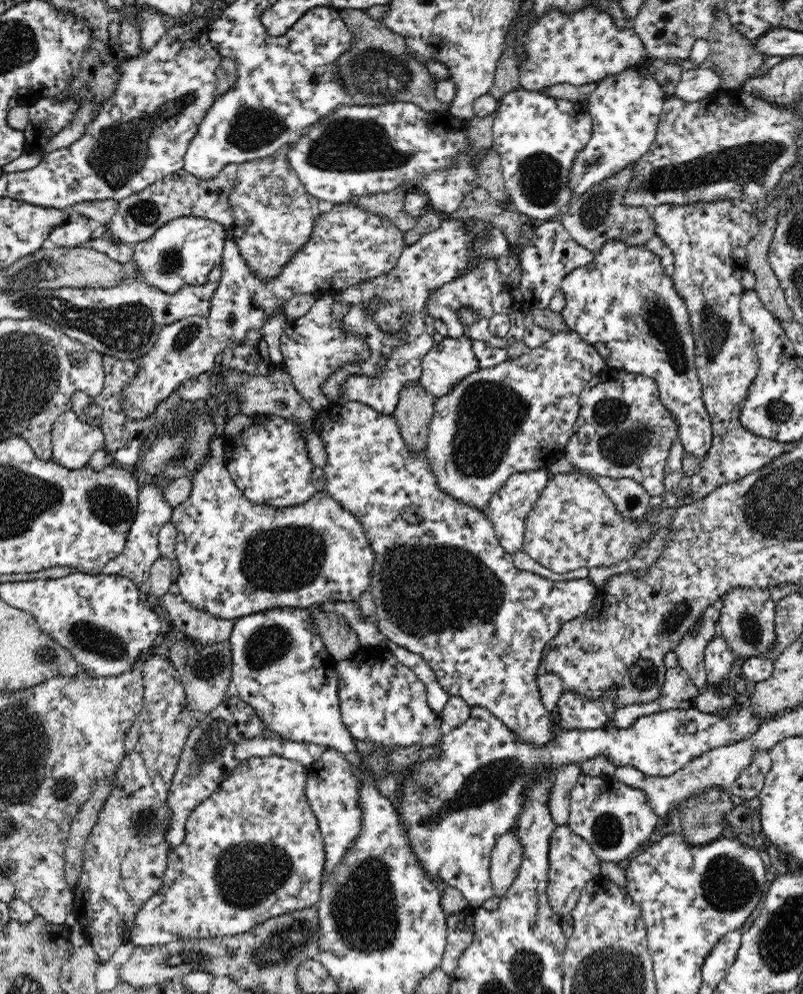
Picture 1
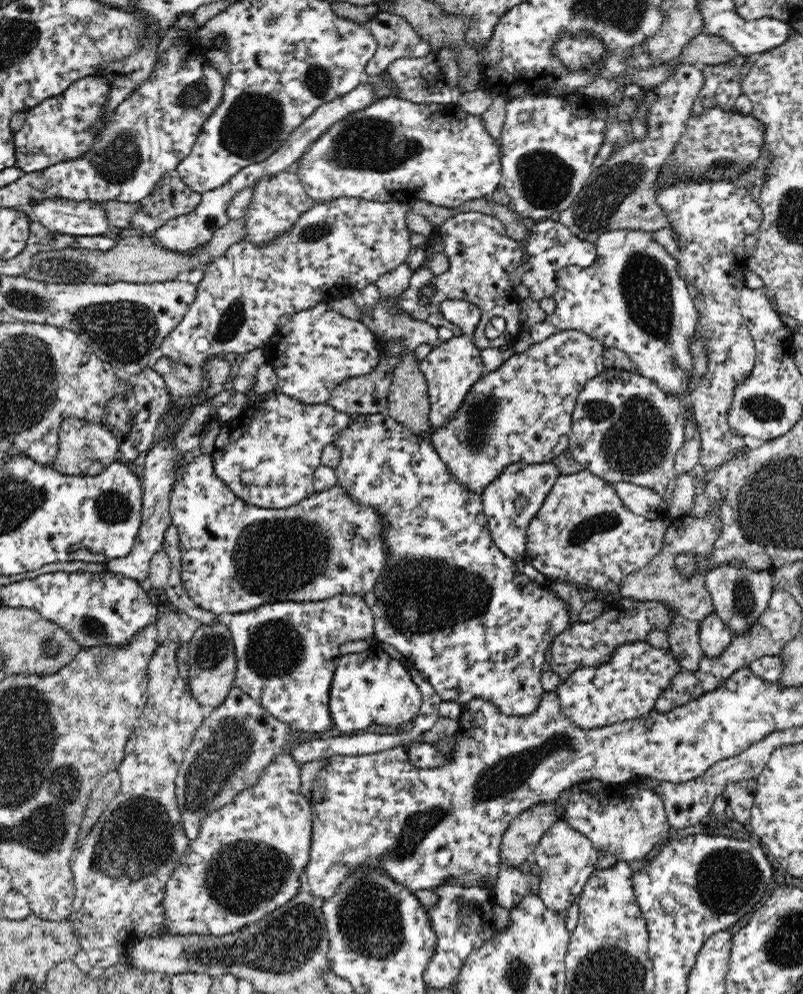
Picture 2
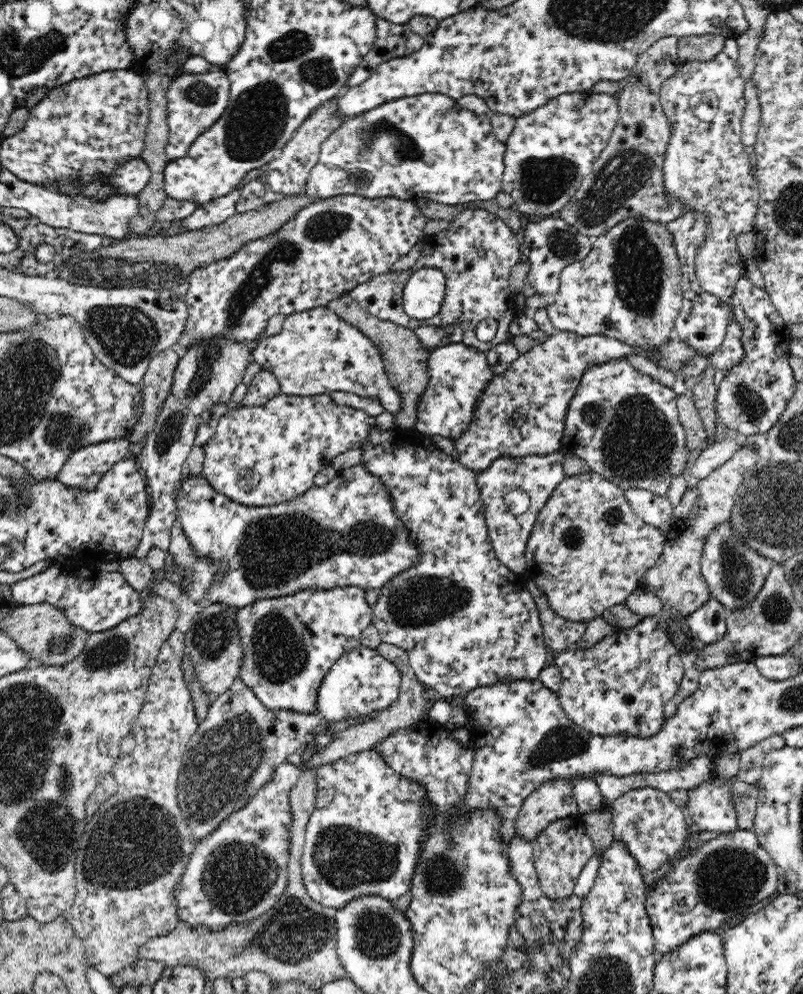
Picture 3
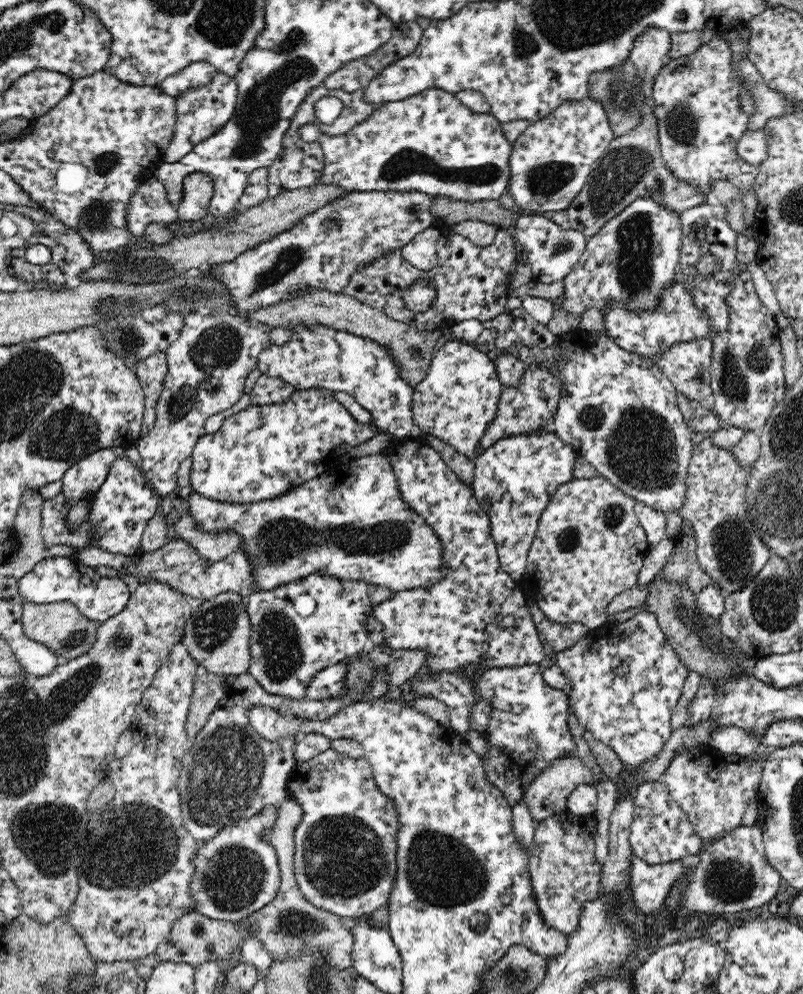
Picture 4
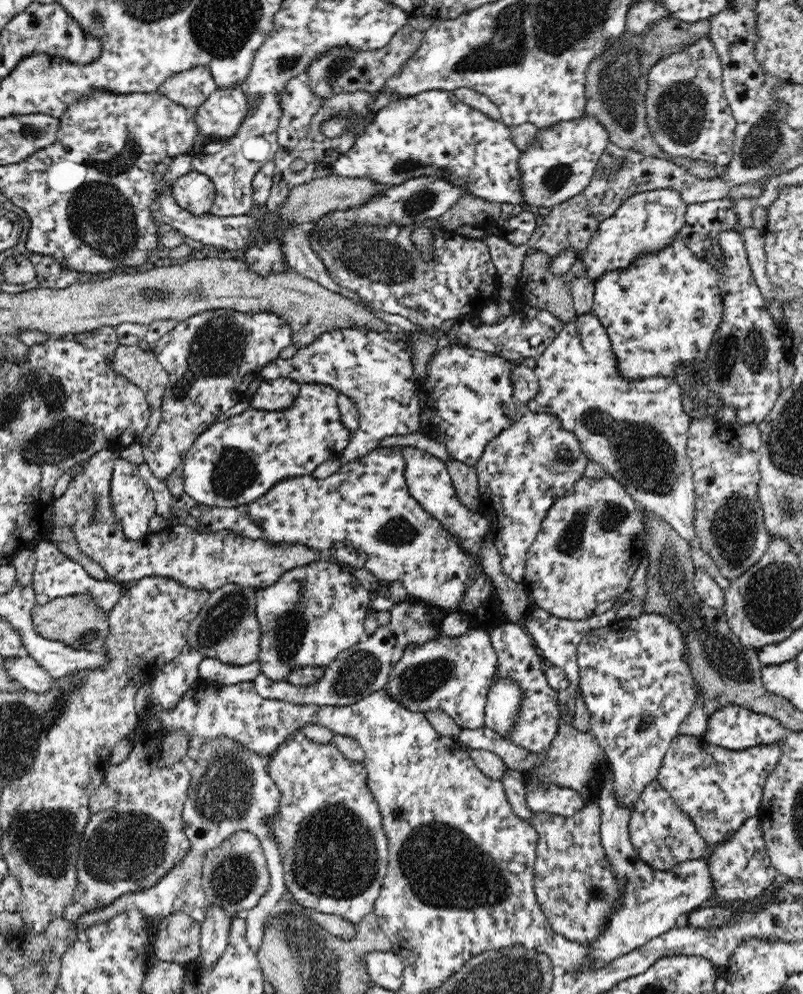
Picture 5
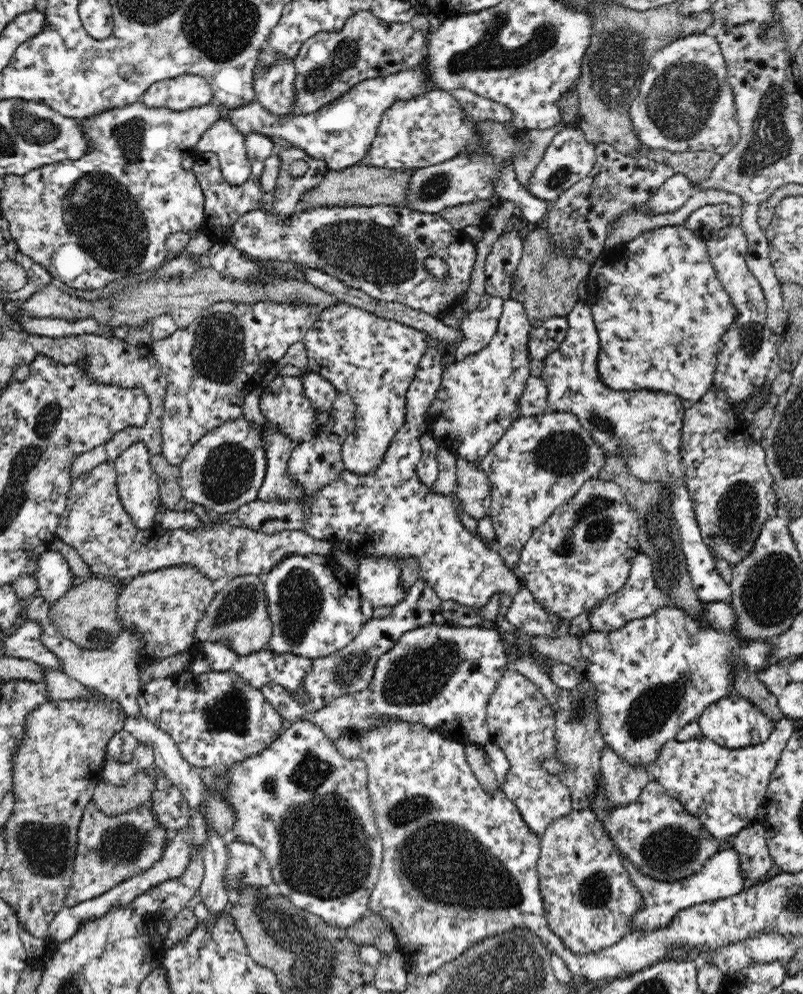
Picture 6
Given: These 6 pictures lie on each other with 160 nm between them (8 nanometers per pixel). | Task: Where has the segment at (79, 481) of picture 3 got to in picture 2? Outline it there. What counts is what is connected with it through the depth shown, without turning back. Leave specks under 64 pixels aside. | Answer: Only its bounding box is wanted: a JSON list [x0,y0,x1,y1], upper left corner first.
[52,418,121,476]

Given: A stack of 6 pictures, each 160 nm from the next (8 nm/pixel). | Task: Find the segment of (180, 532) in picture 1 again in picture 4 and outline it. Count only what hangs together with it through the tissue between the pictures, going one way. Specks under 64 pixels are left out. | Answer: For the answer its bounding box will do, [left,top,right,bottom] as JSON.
[184,453,447,593]

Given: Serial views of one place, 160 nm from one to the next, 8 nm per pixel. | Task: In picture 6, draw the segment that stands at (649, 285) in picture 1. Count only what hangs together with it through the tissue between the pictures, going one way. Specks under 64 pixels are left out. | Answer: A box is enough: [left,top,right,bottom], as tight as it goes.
[642,172,696,213]

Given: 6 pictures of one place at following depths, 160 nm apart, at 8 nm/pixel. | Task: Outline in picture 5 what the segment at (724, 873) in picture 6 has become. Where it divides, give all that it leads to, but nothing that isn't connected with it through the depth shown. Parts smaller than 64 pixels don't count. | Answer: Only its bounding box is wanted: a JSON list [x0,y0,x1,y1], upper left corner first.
[589,735,782,970]

